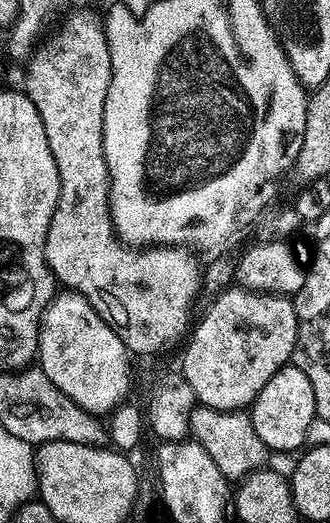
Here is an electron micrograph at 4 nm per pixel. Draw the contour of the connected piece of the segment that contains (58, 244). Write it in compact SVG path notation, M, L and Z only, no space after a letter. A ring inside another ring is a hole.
M85 17L73 18L62 29L61 35L57 39L57 46L41 54L25 73L23 92L29 96L31 103L35 103L35 111L39 111L39 119L43 119L43 131L47 131L47 143L51 147L51 155L55 155L55 167L59 167L59 203L55 207L55 211L51 215L51 223L47 227L45 258L49 264L49 270L53 272L58 282L66 290L83 295L87 299L87 303L91 303L91 307L95 307L95 311L99 316L117 332L119 339L123 339L125 348L129 350L130 354L165 353L168 349L175 348L177 344L178 348L186 340L187 334L194 324L195 313L193 317L193 304L196 303L197 296L201 293L201 285L203 289L203 265L201 269L200 263L197 262L198 254L185 247L178 247L176 245L134 247L127 245L117 236L113 228L113 216L109 210L109 168L107 167L107 159L103 151L103 115L105 114L107 91L109 90L112 74L111 51L105 38L105 30L98 22L96 25L95 22L88 21Z

